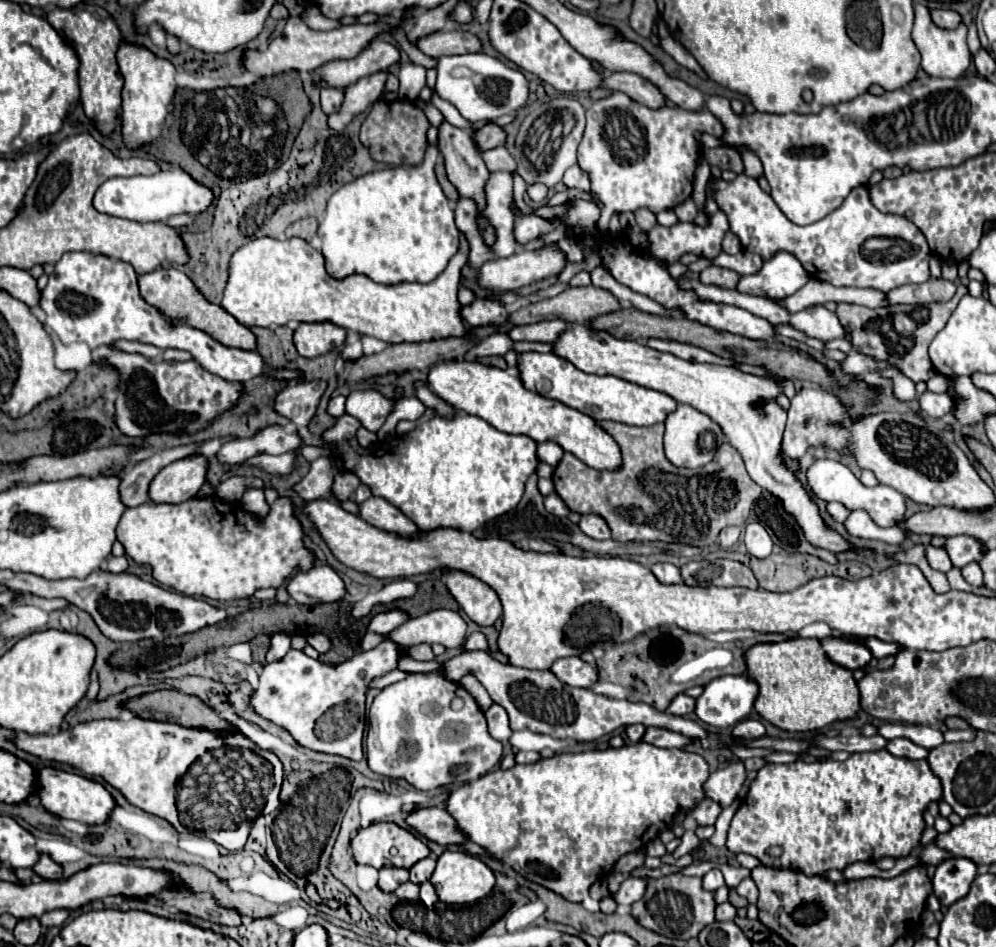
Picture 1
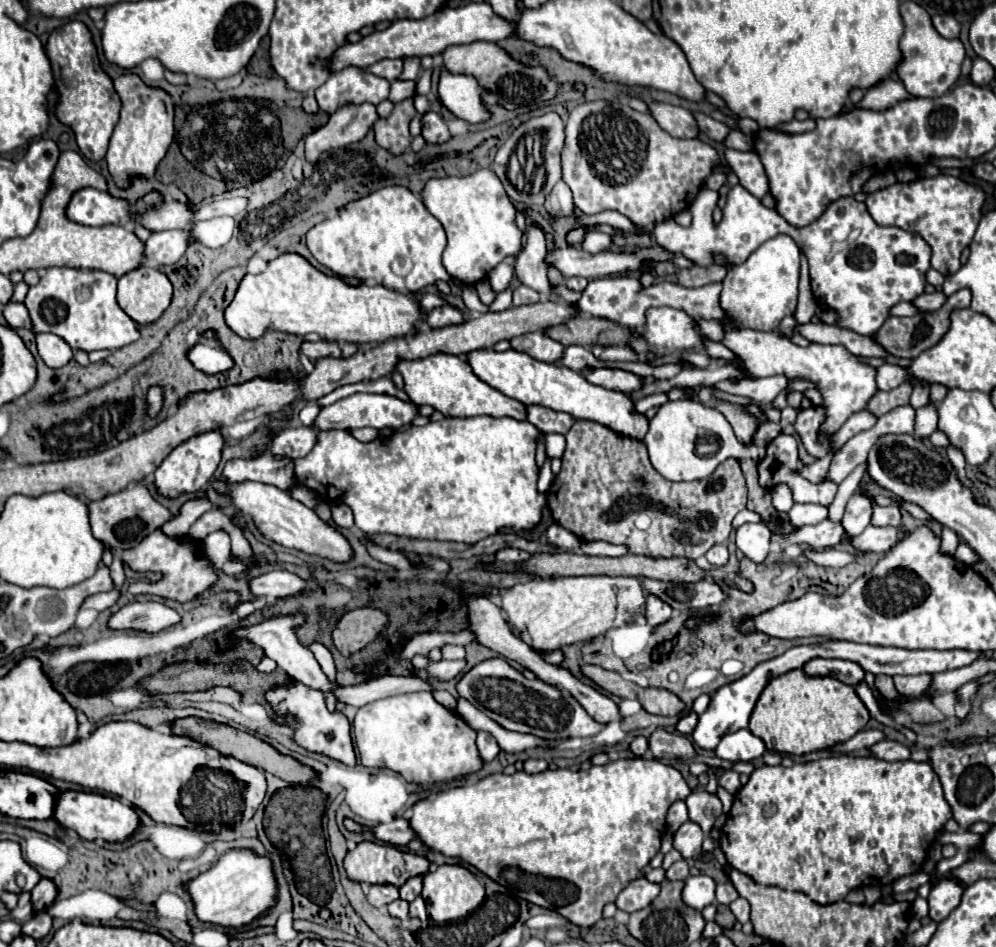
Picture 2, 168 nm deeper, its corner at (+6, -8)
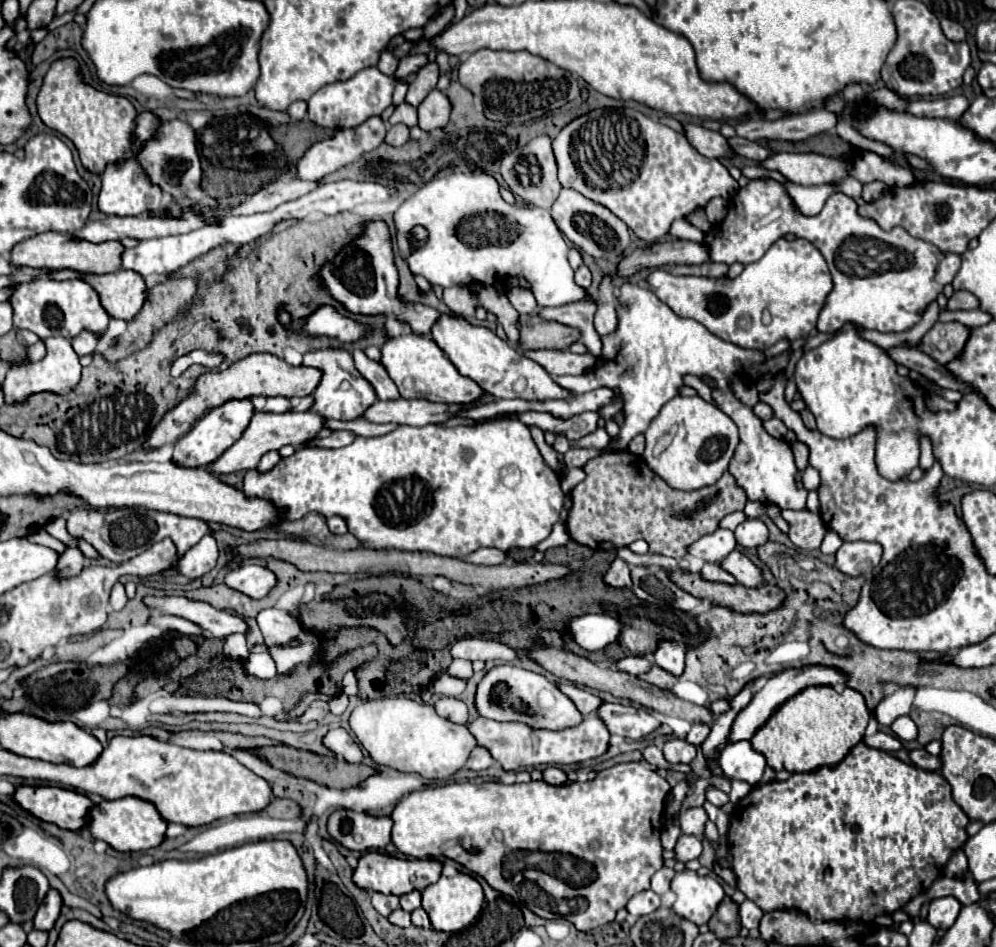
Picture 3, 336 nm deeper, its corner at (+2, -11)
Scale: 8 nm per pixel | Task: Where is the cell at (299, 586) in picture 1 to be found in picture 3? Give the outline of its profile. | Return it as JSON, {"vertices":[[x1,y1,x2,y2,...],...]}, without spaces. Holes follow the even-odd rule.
{"vertices":[[246,563,246,565,232,569,224,577,224,583,252,599,262,599,276,585,276,575,262,565]]}

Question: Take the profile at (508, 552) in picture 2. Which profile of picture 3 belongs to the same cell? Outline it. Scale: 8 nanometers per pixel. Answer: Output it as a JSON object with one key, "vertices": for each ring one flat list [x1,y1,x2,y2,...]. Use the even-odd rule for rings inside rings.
{"vertices":[[478,549,472,555,462,557,462,561,468,561,472,565,500,565,504,563,506,553,498,551,498,549]]}

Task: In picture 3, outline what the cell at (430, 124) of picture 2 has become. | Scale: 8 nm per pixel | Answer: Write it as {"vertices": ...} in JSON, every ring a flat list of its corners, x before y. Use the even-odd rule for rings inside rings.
{"vertices":[[432,89,426,99,418,105,418,127,422,131,434,131,442,129,448,123,450,117,450,101,446,93]]}

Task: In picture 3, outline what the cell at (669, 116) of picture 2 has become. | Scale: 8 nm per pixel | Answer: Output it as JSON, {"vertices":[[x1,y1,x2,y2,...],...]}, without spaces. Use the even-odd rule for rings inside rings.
{"vertices":[[686,125,686,137,688,141,704,155,704,157,712,157,712,159,730,159,732,149,728,147,728,141,714,131,702,129,698,125]]}

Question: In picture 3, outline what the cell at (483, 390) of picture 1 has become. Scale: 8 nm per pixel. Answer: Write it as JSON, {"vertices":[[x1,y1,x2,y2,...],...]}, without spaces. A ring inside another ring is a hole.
{"vertices":[[402,333,398,337,386,339,380,347,380,365,386,369,390,379,396,383,404,399,428,399,434,403,472,403,484,391,468,377,460,375,450,359,436,347,428,337,416,333]]}

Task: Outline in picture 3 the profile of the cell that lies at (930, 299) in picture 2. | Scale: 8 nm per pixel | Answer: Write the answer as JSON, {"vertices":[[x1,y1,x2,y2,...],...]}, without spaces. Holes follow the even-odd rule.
{"vertices":[[956,291,952,295,952,299,948,301,948,309,950,311,956,311,956,309,978,309,978,307,980,307,980,301,970,291]]}

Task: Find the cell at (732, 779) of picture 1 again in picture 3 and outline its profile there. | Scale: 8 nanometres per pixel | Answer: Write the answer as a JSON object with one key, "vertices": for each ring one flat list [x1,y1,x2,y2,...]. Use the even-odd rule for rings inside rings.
{"vertices":[[694,807,688,809,680,815,680,827,684,835,696,835,702,837,704,835,704,823,708,821,708,815,702,807]]}

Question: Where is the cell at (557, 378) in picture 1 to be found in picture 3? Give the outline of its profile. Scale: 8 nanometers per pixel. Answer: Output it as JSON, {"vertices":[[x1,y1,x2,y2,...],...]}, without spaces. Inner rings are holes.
{"vertices":[[442,313,440,319,432,325,430,337,434,343,448,355,454,367,474,383,478,383,486,393,498,399,566,399,570,393,558,387,552,377,532,359,528,359,522,351,510,347,504,339,500,339,492,329,478,327,466,321,464,317,452,317]]}

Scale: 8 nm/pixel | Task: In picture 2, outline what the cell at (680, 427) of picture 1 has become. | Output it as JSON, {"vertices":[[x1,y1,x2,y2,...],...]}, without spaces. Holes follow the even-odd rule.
{"vertices":[[674,400,660,406,658,414,650,420,650,430,644,438,648,446,650,462,666,480,700,480,710,476,716,466,734,456,740,460,742,468,752,460,748,458,750,448,740,444,734,436,730,422,716,408,704,406,698,400]]}

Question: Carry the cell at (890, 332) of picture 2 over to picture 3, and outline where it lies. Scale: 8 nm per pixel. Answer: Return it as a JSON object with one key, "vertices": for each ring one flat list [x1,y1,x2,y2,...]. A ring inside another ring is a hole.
{"vertices":[[950,321,950,323,936,323,922,339,920,351,928,353,938,363,950,363,958,359,964,351,964,345,970,337,970,327]]}

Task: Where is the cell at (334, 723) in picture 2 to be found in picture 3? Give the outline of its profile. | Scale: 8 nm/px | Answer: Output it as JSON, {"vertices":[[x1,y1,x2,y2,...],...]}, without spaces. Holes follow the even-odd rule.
{"vertices":[[330,729,328,735,324,737,324,745,332,749,336,755,342,755,350,763,362,761,362,749,344,729]]}

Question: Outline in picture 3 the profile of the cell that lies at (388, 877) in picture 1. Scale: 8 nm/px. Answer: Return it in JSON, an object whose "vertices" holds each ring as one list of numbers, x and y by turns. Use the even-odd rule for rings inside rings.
{"vertices":[[370,893,370,897,372,897,372,905,374,905,374,909,376,909,380,915,384,915,384,917,388,917,394,909,398,909,398,897,396,897,396,895]]}

